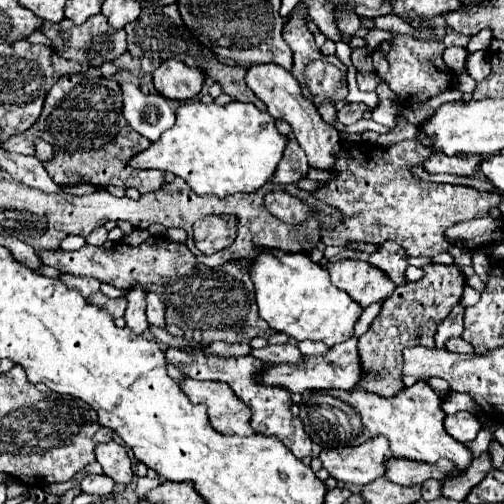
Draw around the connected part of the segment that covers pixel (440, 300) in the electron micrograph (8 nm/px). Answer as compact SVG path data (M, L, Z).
M454 264L424 266L422 280L398 286L396 292L382 304L382 310L372 320L368 332L358 338L362 378L354 388L364 392L374 392L384 398L400 394L406 388L402 382L402 350L408 348L410 342L418 342L420 346L428 348L436 346L434 344L436 326L450 314L454 304L462 300L462 288L464 288L464 276L458 272Z

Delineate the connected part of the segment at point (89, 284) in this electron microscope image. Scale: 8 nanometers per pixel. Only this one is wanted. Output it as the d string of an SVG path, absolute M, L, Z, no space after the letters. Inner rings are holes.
M60 274L58 280L64 282L66 288L78 290L86 300L88 300L94 292L98 292L98 288L100 288L100 282L94 280L94 278L78 278L78 276L70 276L70 274Z

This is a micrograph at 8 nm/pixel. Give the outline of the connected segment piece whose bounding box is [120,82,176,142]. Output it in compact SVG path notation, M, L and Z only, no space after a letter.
M120 84L124 90L124 116L144 138L156 142L162 132L174 126L176 114L160 94L142 94L134 84Z

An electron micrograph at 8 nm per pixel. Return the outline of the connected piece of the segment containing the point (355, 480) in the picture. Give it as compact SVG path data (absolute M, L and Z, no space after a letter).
M372 438L356 448L328 448L320 456L328 474L344 484L366 486L382 476L386 458L392 458L386 438Z

